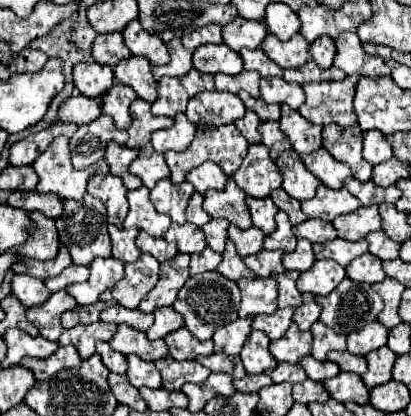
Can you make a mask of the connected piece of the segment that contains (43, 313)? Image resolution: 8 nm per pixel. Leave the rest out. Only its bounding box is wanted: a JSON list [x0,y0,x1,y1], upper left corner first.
[26,289,76,341]

